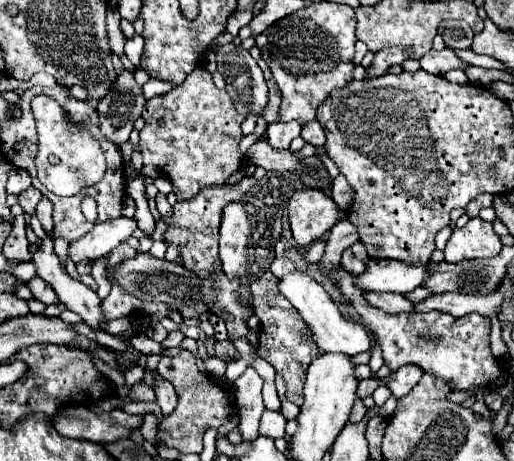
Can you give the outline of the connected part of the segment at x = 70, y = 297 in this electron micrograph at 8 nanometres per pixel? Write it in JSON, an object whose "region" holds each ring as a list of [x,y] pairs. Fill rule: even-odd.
{"region":[[[51,235],[41,241],[39,249],[33,255],[33,263],[37,267],[37,275],[55,289],[59,301],[65,303],[69,311],[75,311],[89,327],[99,327],[99,323],[105,321],[101,313],[101,299],[91,287],[75,281],[63,269],[59,257],[53,251]]]}

